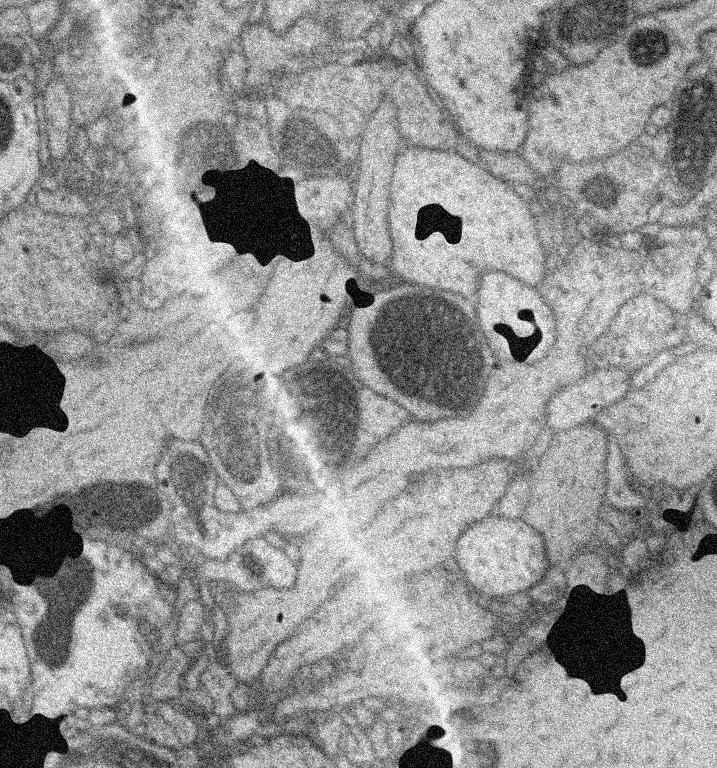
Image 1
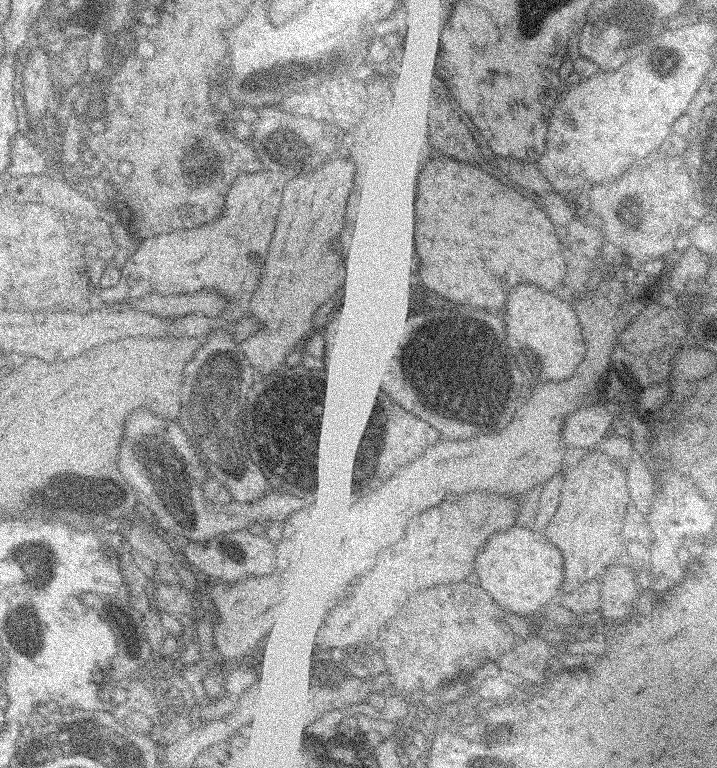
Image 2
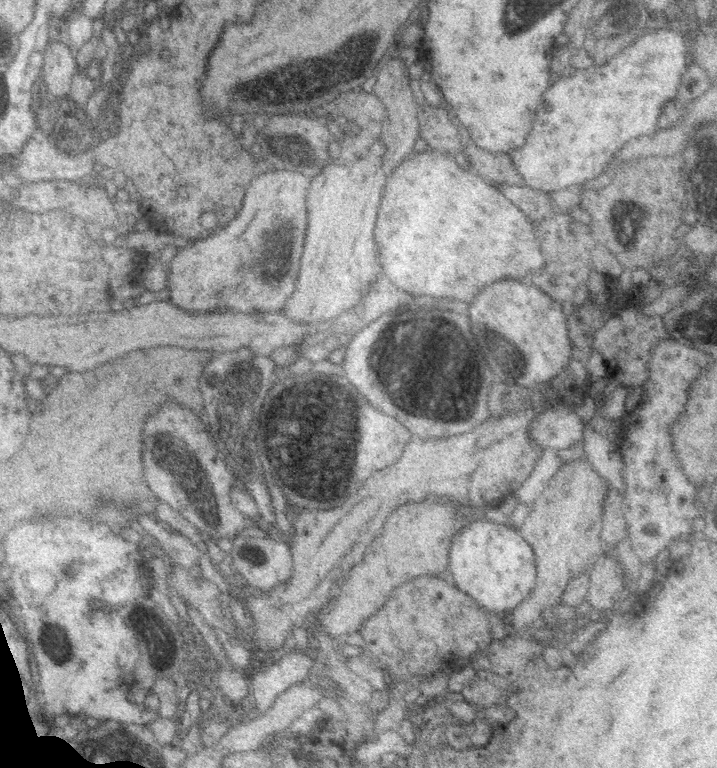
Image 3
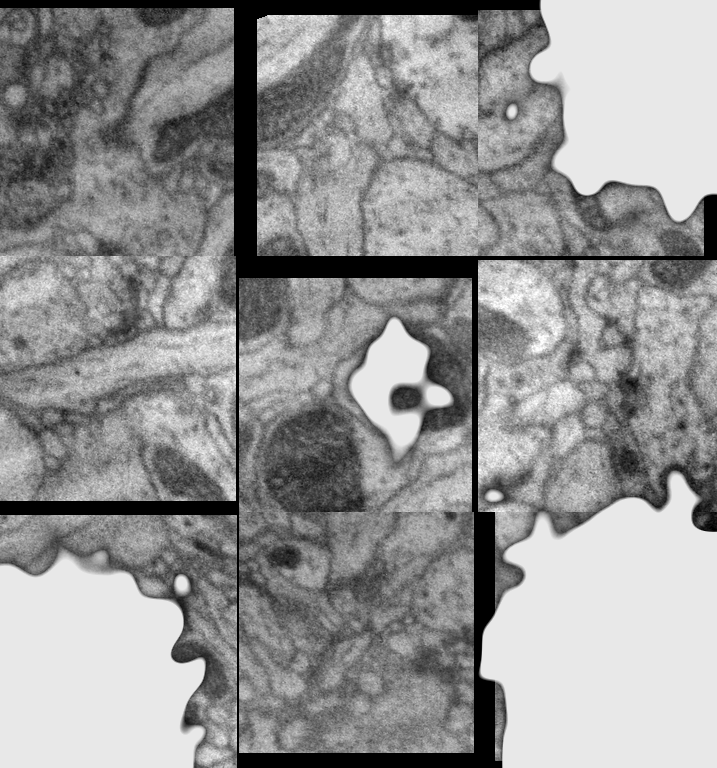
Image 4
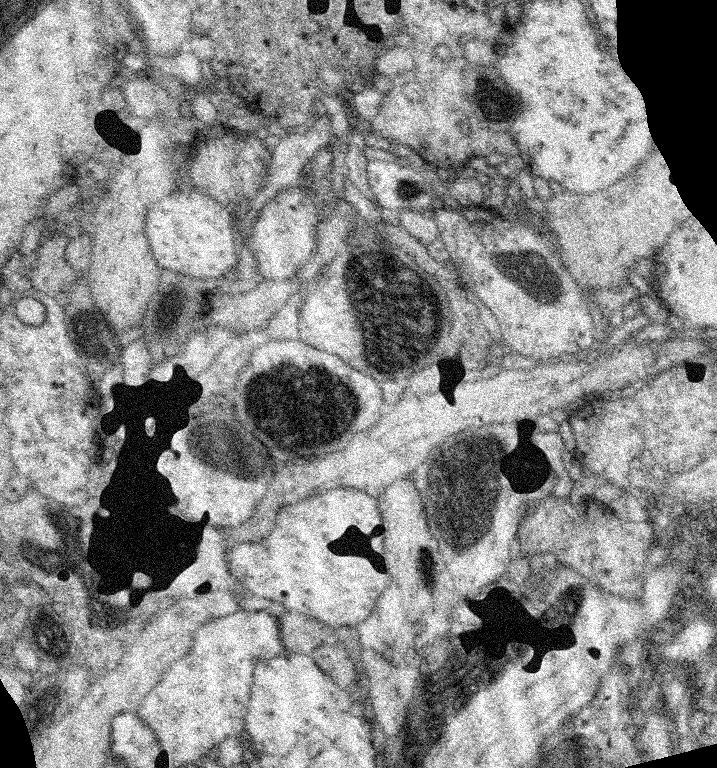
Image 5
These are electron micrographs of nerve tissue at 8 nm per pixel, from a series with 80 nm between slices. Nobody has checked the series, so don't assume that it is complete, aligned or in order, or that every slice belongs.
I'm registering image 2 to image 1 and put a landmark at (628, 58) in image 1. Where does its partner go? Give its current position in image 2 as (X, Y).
(649, 71)

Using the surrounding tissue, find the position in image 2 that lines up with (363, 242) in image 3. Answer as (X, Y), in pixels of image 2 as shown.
(338, 237)

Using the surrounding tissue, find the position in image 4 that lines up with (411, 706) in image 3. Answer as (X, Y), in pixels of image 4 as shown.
(465, 675)

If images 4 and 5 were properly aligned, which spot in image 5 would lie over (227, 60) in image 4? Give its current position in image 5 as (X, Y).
(507, 706)

